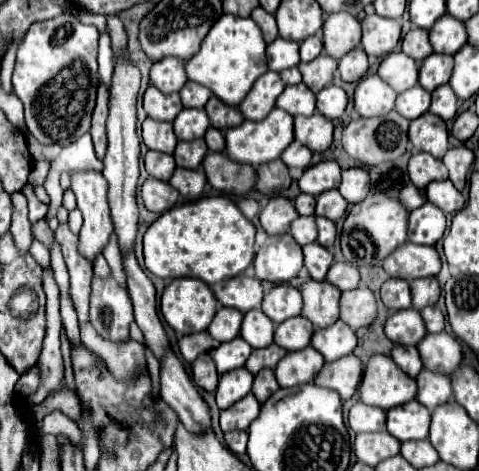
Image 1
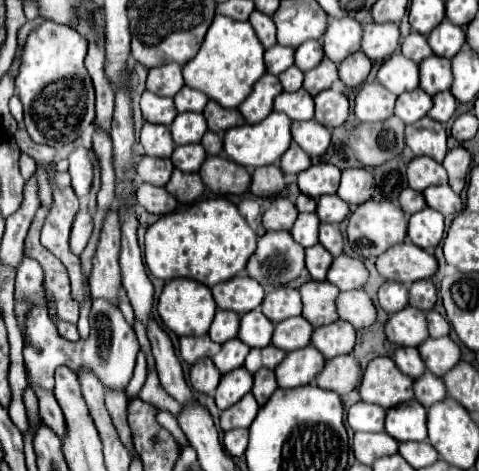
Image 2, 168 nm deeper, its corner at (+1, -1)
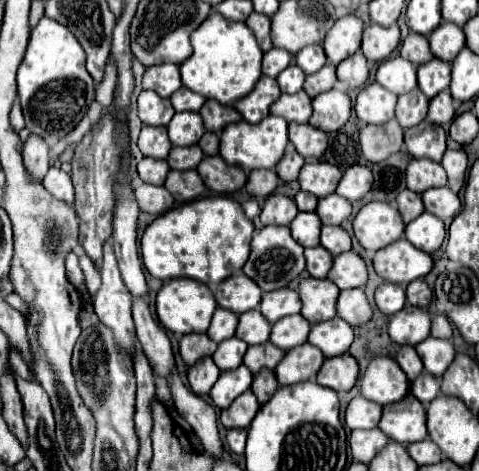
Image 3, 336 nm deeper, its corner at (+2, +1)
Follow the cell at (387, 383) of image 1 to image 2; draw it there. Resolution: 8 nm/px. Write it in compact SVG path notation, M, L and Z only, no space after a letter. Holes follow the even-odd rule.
M380 356L366 366L358 392L364 402L378 404L388 410L414 396L412 382L414 380L406 378L406 374L398 370L392 358Z

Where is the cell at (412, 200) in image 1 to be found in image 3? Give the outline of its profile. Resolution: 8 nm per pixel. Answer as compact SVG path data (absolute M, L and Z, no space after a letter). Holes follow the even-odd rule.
M405 188L403 192L399 192L397 204L399 204L399 212L401 212L405 224L411 222L413 218L417 218L417 216L425 210L425 208L423 208L423 200L421 200L421 194L411 192L411 190L407 190L407 188Z

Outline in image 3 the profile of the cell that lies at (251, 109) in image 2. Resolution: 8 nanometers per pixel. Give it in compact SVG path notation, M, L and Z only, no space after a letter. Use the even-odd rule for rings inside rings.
M261 76L259 82L255 84L255 88L241 100L237 100L233 106L241 112L241 116L251 122L257 124L261 122L267 114L269 114L269 106L281 96L279 84L275 78L269 76Z

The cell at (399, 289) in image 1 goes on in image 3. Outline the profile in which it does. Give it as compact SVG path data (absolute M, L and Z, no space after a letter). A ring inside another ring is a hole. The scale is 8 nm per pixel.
M383 282L375 292L375 302L383 314L391 316L405 306L405 290L399 284Z

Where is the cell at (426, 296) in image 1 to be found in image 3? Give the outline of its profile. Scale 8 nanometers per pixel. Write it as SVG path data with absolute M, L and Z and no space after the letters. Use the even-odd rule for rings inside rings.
M413 280L413 284L407 286L407 302L413 306L427 308L431 298L433 298L433 292L425 280Z

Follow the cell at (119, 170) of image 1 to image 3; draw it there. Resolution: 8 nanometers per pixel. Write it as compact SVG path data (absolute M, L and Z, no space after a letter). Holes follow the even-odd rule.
M145 296L133 298L133 320L135 320L137 338L143 346L145 356L151 362L151 368L159 376L167 378L171 368L175 366L171 344L169 344L169 338L167 338L165 330L159 324L155 324L155 320L149 312L149 302L147 302Z

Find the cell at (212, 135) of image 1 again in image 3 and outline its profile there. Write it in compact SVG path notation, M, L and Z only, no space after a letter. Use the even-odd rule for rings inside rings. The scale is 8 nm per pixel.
M205 132L203 138L199 140L199 148L205 152L205 156L219 154L219 138L213 132Z

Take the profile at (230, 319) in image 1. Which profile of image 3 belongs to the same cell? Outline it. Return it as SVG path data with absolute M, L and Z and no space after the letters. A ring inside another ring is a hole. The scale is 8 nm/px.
M217 308L213 314L213 320L211 320L211 326L207 330L207 336L219 344L235 334L237 322L239 322L239 318L233 312L229 312L225 308Z

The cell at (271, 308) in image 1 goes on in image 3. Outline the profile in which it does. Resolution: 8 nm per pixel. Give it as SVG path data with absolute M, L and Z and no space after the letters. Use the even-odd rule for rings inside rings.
M281 288L277 292L263 294L259 310L273 324L273 322L277 322L283 316L297 314L301 310L301 298L299 298L299 294L295 290Z

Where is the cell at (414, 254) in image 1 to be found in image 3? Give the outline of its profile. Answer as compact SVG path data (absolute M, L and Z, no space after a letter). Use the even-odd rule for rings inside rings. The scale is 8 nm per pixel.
M401 238L401 240L381 248L375 254L373 264L375 264L375 272L385 282L407 286L409 282L423 278L431 272L433 258L427 252L417 250L405 238Z

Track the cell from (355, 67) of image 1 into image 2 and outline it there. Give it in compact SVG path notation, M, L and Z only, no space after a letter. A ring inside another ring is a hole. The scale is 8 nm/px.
M354 52L352 56L348 56L342 64L338 64L338 72L340 72L340 80L346 86L358 88L360 84L364 84L364 80L368 78L372 68L372 60L366 58L366 54L362 52Z

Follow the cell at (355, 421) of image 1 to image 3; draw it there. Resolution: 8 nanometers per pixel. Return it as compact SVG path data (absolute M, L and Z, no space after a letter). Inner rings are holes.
M359 394L347 406L345 424L351 430L355 430L355 428L375 428L381 420L381 410L383 410L383 406L379 406L377 402L371 402L371 400L367 400Z

